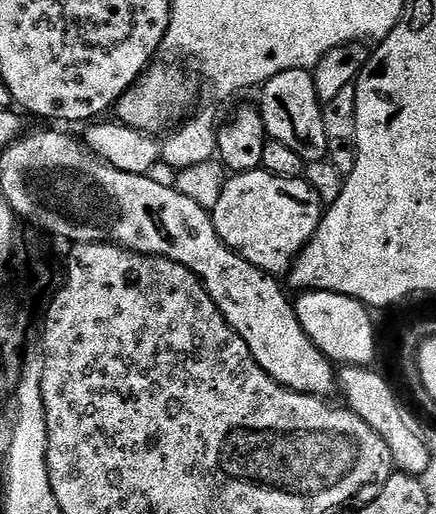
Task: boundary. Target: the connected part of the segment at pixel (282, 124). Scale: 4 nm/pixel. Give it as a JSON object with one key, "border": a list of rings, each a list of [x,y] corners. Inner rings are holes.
{"border":[[[286,69],[286,73],[278,73],[278,77],[270,77],[270,81],[264,83],[259,95],[260,116],[264,128],[268,130],[269,139],[282,141],[282,145],[294,149],[294,153],[298,153],[298,157],[302,157],[305,164],[328,158],[323,125],[324,108],[314,89],[311,70]]]}

